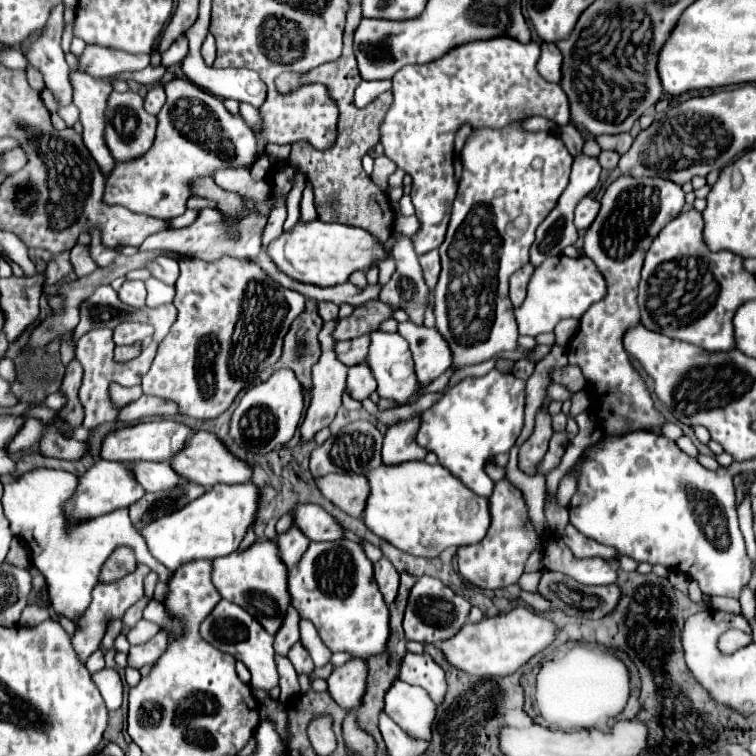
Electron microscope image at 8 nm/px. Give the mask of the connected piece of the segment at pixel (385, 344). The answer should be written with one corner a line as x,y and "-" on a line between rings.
376,330
370,336
370,352
368,352
368,366
372,366
372,374
378,382
378,394
380,398
394,400
396,404
406,404
412,396
416,396
422,388
422,384
416,378
414,364
412,364
412,354
408,348
408,342
400,334
386,334

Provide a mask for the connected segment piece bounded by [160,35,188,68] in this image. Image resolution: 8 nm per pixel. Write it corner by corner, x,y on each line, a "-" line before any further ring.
185,35
180,36
168,50
160,53
161,64
165,67
174,66
184,59
188,52
188,41

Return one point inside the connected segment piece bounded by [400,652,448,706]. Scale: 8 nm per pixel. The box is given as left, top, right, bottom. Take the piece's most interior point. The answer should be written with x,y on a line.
419,669

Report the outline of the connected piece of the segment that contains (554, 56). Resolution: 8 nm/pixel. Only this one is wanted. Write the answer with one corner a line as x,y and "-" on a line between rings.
542,42
540,48
542,48
542,54
536,64
538,74
548,82
560,82
560,68
562,68
560,50
556,48
556,44
548,44
548,42

